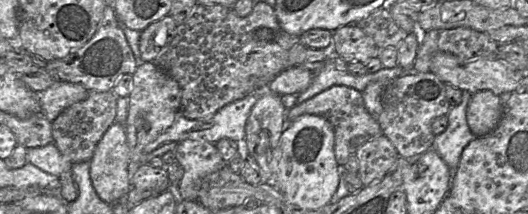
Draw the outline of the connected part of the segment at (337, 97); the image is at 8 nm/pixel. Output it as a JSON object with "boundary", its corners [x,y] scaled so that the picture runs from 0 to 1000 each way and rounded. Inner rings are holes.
{"boundary":[[[629,402],[578,477],[561,486],[542,528],[545,579],[572,537],[604,537],[617,551],[634,621],[633,710],[640,776],[650,776],[661,729],[691,668],[725,631],[716,556],[706,547],[691,500],[686,430],[659,402]]]}

